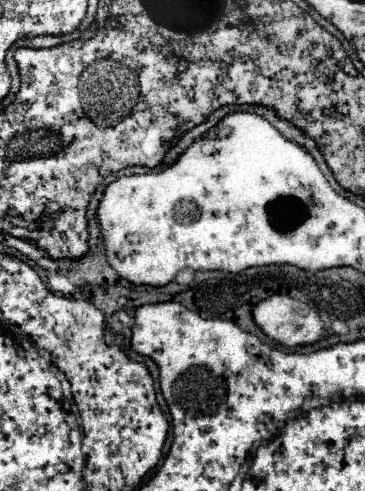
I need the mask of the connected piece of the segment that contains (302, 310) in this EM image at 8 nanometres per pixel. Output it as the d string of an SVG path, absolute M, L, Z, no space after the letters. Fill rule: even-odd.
M282 294L260 300L252 308L252 318L270 340L274 340L282 346L288 346L288 348L314 344L314 342L318 342L318 338L322 336L322 330L324 330L324 322L320 320L316 310L312 310L308 304L304 304L300 300L294 300L294 298L282 296Z

